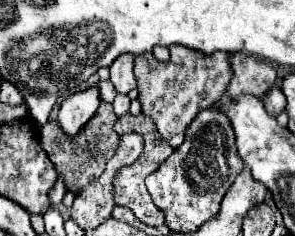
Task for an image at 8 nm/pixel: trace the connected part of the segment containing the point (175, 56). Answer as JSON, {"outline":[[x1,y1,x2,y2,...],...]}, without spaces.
{"outline":[[172,46,168,62,158,62,152,52,138,54,138,58,134,58,134,76,138,82,136,90,142,114,152,118,158,134,172,148,178,148,184,140,184,130,194,120,194,116,200,110,222,102,222,94,230,82,230,64,228,54,224,52,202,54,184,46]]}

